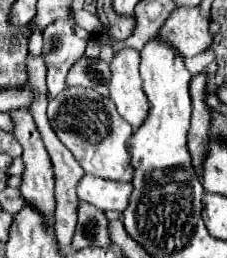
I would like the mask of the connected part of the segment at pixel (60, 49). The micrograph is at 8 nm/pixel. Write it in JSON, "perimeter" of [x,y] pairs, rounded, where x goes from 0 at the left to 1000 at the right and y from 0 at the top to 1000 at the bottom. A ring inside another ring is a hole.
{"perimeter":[[[251,78],[189,116],[189,225],[207,240],[207,341],[225,380],[295,341],[295,271],[330,225],[357,225],[374,202],[383,140],[392,124],[348,109],[322,78]]]}

